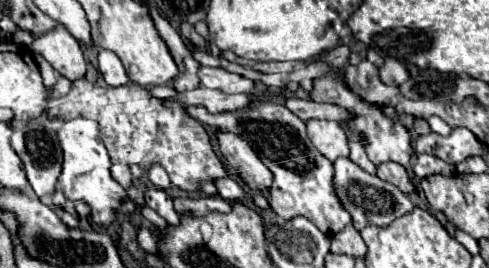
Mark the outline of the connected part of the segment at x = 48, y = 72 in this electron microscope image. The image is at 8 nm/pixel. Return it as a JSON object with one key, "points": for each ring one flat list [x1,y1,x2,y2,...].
{"points":[[36,56,36,62,38,62,38,68,40,68,42,80,44,80,44,88,52,88,52,84,56,84,56,72,54,72,54,68,42,56]]}

